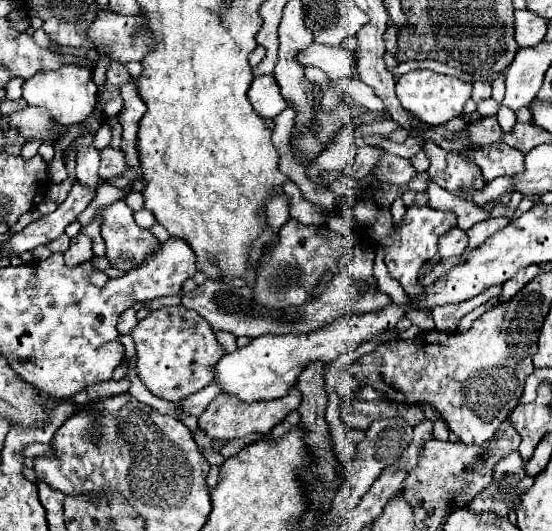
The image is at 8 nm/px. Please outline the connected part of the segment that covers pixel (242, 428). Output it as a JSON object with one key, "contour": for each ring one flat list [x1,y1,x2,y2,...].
{"contour":[[296,387,290,389,290,393,282,399,274,399,274,401,260,401,260,403,238,403,236,399,228,397,228,395,218,395,208,409,198,417,198,427,210,437,210,439,222,439,222,441,234,441,234,439,244,439,252,433,258,435,268,435,272,431,272,427,276,423,280,423,286,413,290,413,292,409,298,409,300,405,300,391]]}

